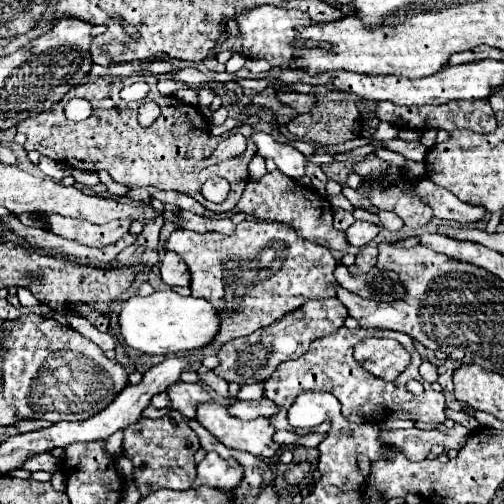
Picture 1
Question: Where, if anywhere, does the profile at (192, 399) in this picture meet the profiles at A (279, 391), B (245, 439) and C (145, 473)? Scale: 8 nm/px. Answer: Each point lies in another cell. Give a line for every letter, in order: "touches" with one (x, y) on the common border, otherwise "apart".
A: apart
B: touches (198, 403)
C: touches (181, 412)

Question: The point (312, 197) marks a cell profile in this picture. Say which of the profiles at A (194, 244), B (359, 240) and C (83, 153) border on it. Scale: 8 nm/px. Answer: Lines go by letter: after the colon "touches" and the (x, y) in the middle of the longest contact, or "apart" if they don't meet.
A: touches (296, 232)
B: touches (346, 238)
C: touches (241, 195)

